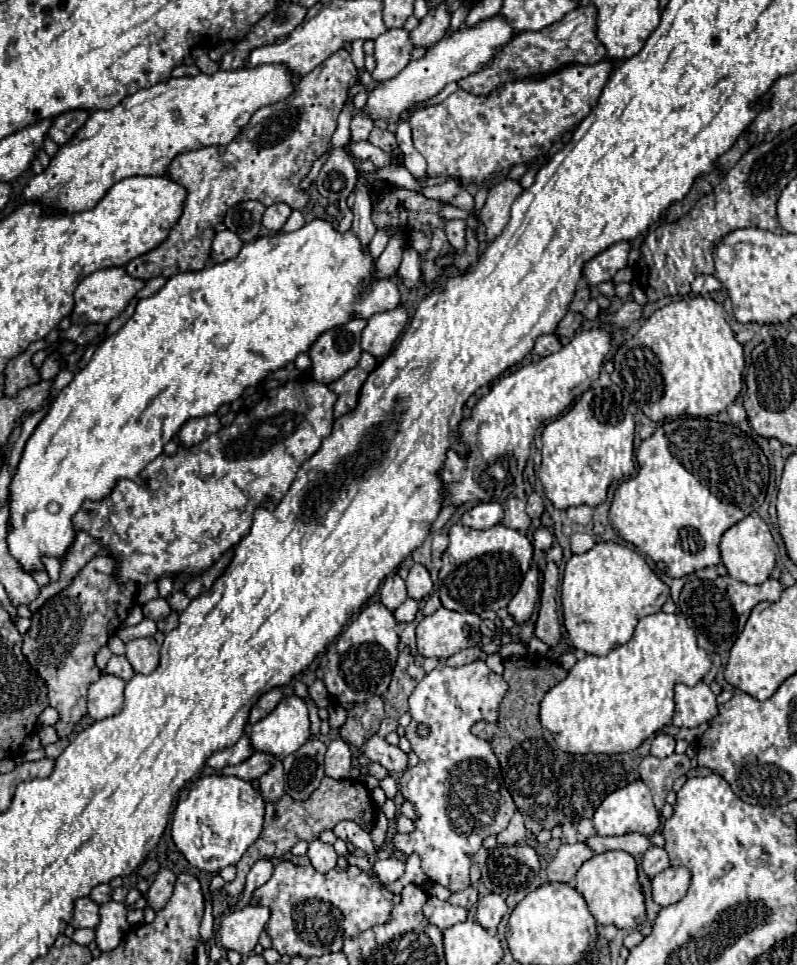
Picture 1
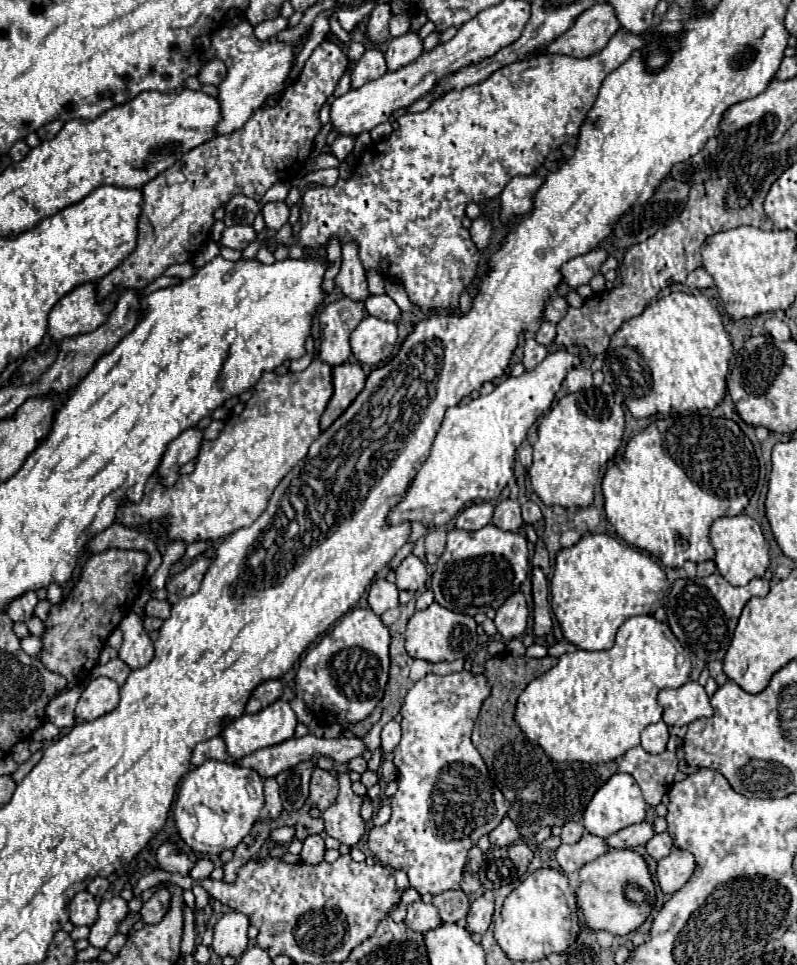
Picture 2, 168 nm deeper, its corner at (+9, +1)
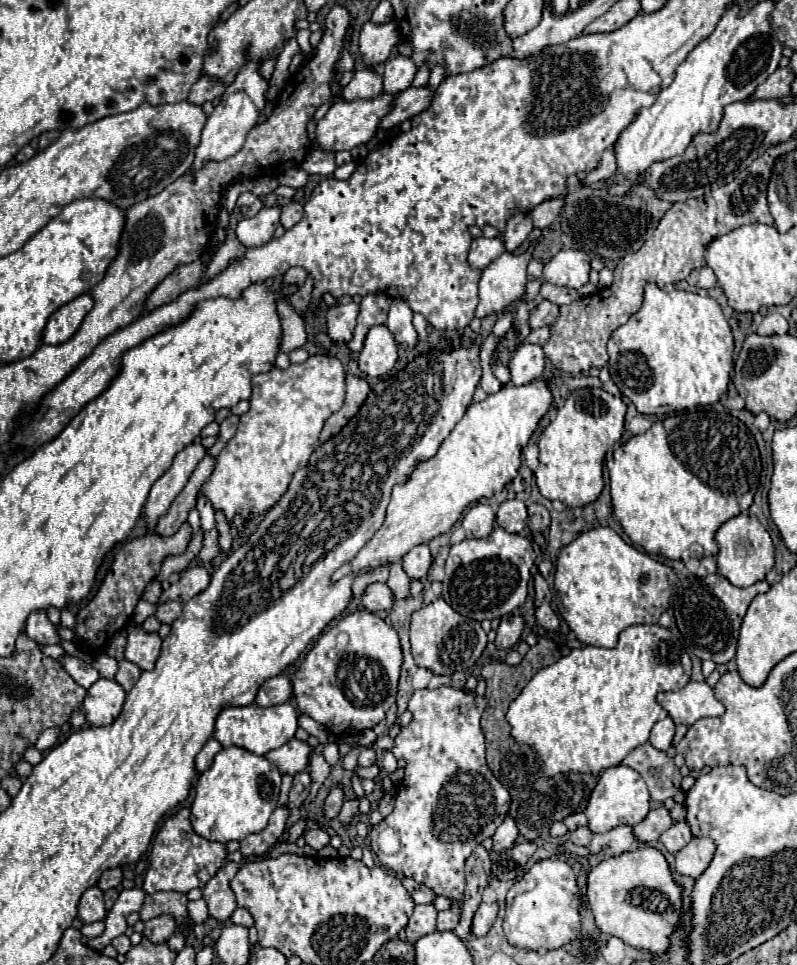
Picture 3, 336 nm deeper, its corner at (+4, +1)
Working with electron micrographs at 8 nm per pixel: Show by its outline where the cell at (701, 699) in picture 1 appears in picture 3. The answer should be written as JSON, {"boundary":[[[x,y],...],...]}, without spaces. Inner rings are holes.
{"boundary":[[[688,682],[682,690],[660,692],[658,702],[674,724],[692,726],[700,718],[724,714],[722,702],[716,700],[714,690],[706,682]]]}

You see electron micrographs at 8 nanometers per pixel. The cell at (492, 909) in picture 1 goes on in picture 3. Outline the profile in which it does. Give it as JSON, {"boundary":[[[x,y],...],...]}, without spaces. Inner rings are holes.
{"boundary":[[[480,904],[472,920],[472,934],[486,936],[496,920],[496,914],[498,914],[498,904]]]}

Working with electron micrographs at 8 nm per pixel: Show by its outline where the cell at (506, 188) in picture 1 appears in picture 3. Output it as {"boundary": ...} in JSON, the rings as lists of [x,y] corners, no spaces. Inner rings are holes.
{"boundary":[[[480,236],[480,238],[474,238],[472,240],[472,248],[470,248],[470,254],[468,254],[468,262],[474,268],[486,268],[502,252],[504,252],[504,242],[502,240],[494,240],[494,238]]]}

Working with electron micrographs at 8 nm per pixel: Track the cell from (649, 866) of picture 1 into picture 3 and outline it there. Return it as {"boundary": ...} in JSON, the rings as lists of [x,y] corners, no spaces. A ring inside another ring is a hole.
{"boundary":[[[676,822],[672,824],[662,836],[660,836],[660,842],[664,844],[664,848],[672,854],[676,854],[680,848],[684,848],[688,842],[692,840],[692,834],[690,834],[690,828],[686,822]]]}

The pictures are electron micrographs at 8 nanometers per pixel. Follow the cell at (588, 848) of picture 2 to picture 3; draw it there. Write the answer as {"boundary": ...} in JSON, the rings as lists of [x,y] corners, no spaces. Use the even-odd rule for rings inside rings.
{"boundary":[[[618,826],[616,830],[610,830],[606,834],[594,834],[592,842],[588,846],[588,852],[592,858],[608,858],[608,856],[620,856],[630,850],[634,838],[630,826]]]}

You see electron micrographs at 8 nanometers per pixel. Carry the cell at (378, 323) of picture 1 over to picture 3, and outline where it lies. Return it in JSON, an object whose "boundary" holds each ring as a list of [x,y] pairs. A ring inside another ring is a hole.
{"boundary":[[[372,326],[358,354],[358,366],[366,376],[382,378],[390,374],[398,358],[398,342],[386,326]]]}

